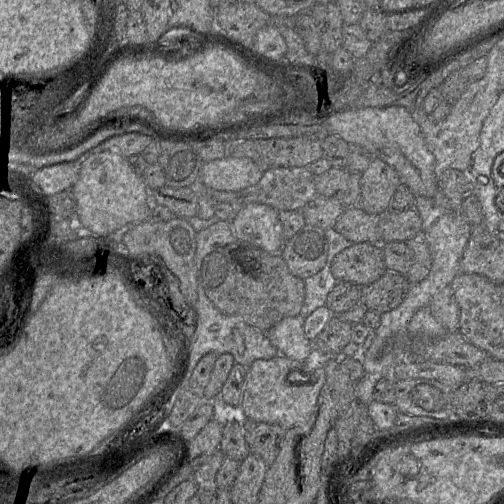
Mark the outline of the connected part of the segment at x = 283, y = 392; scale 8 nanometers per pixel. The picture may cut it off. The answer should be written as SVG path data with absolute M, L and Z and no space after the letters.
M282 354L271 359L258 359L247 368L240 406L247 418L274 424L286 431L308 420L325 380L324 368L317 360L300 362Z

